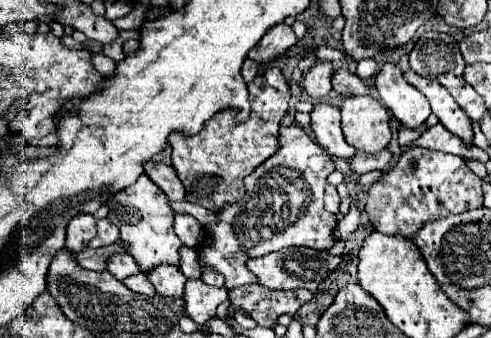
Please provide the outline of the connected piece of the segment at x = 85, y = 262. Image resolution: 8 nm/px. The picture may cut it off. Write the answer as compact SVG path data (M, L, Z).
M120 240L116 244L104 246L104 248L84 248L82 252L74 254L74 258L76 258L80 268L102 272L102 270L106 270L106 260L116 252L126 252L124 246L120 244Z

